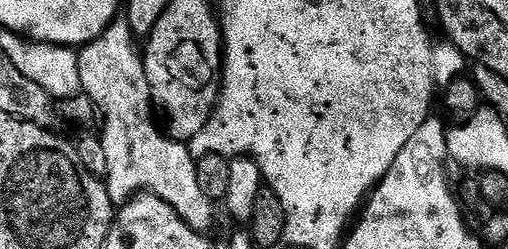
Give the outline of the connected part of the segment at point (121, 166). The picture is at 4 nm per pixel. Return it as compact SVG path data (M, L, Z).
M118 17L109 24L102 35L95 37L77 51L81 90L84 95L91 97L91 101L95 101L95 105L99 105L101 110L103 126L99 134L103 141L103 150L107 152L107 173L103 177L105 188L109 190L114 205L126 203L138 193L158 195L171 205L171 209L175 209L175 213L179 213L179 217L183 217L183 221L187 221L187 225L191 225L191 229L202 233L208 232L210 230L208 227L213 223L214 204L203 193L203 189L199 189L197 160L193 158L186 144L179 142L178 139L170 139L159 126L145 72L145 61L139 47L133 42L135 36L129 27L129 22L123 17Z

